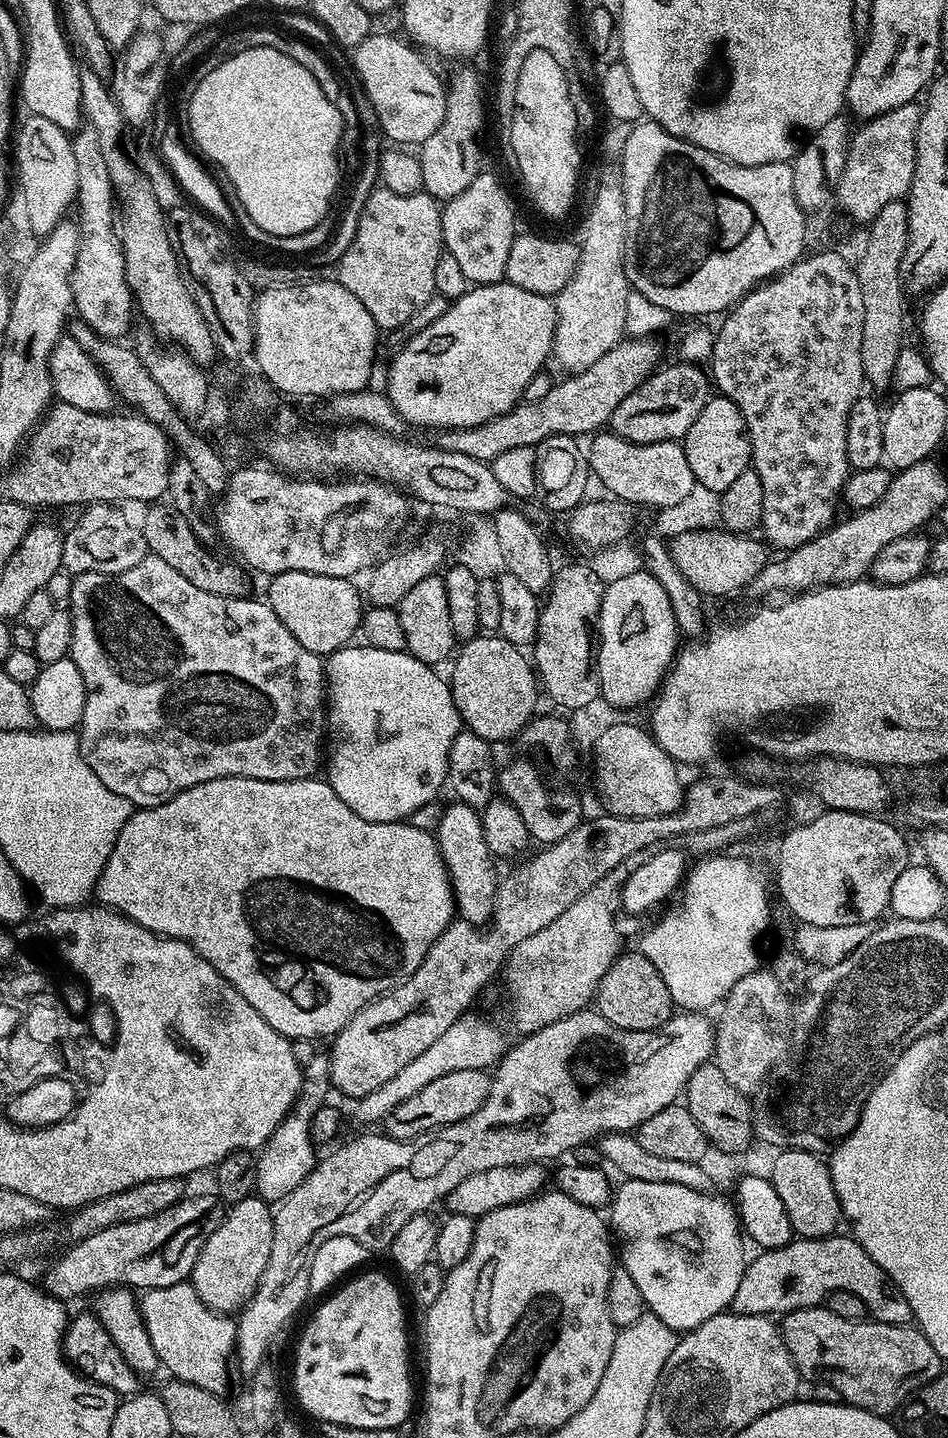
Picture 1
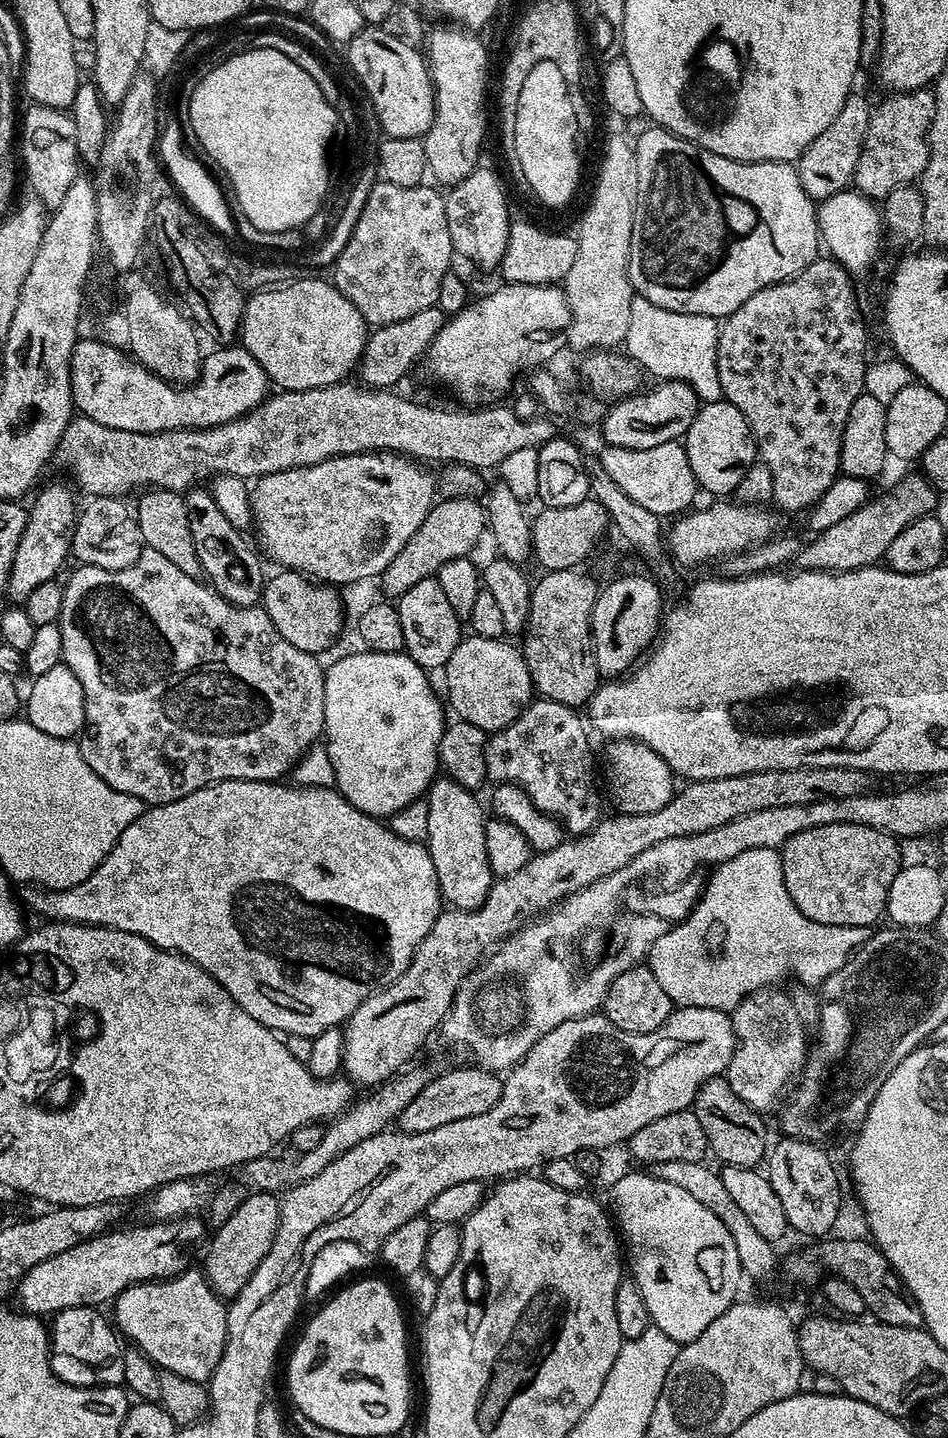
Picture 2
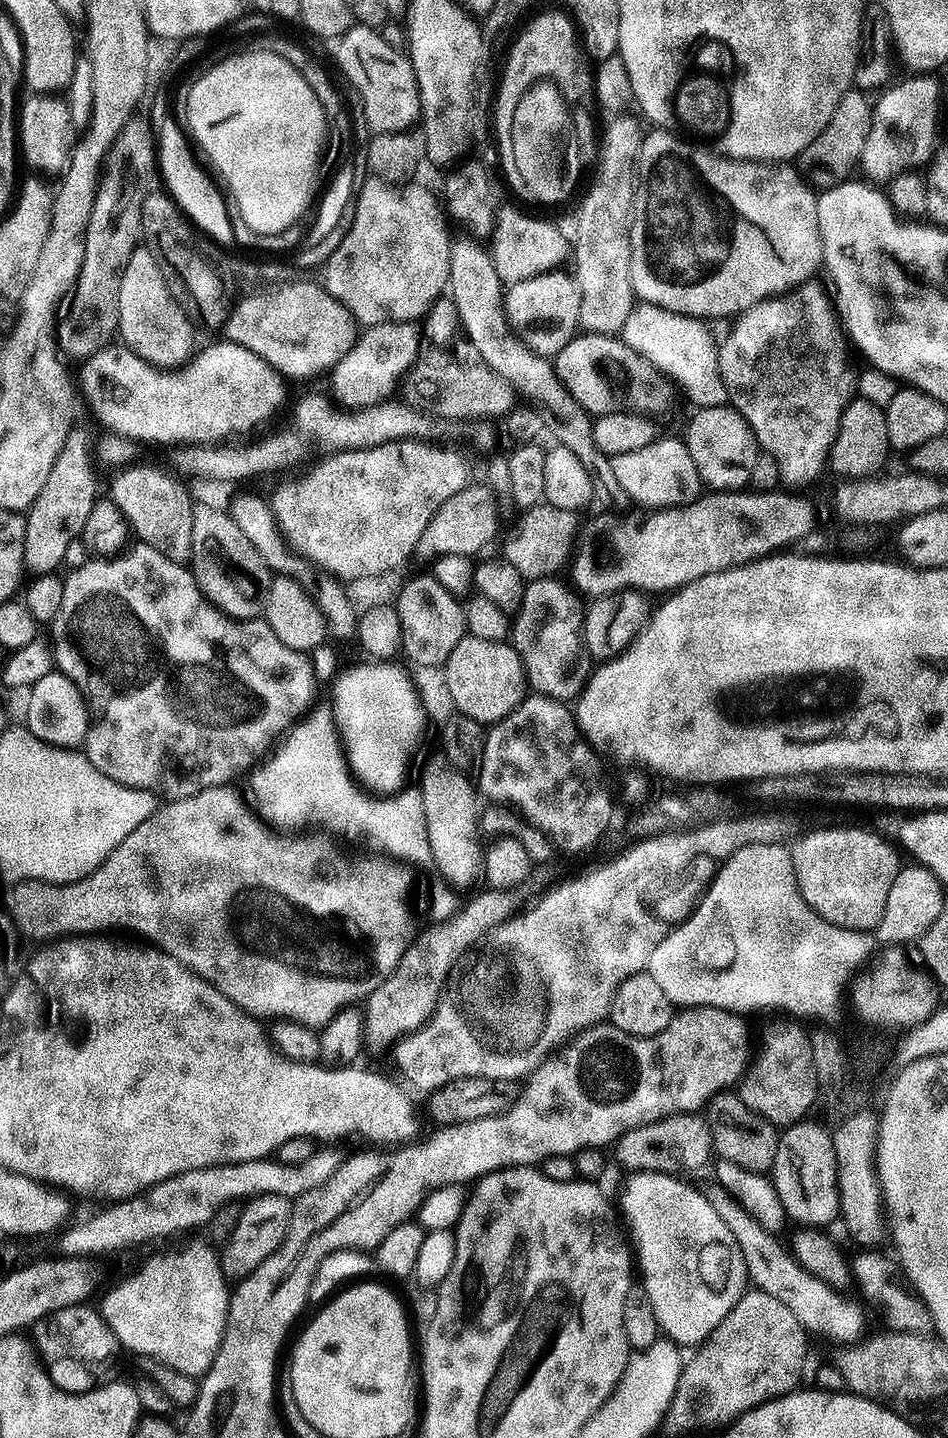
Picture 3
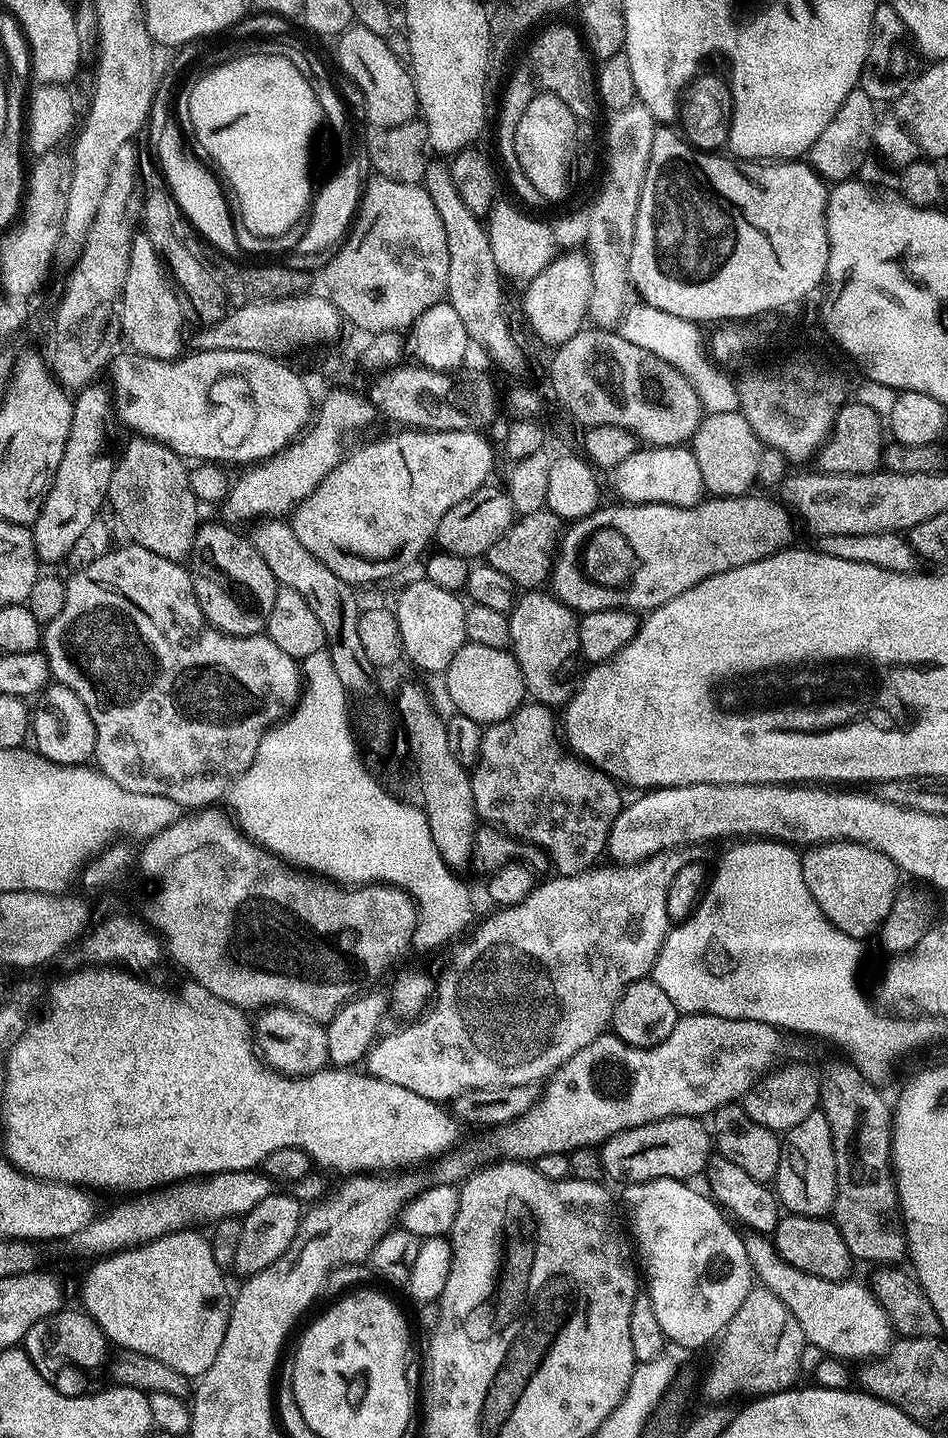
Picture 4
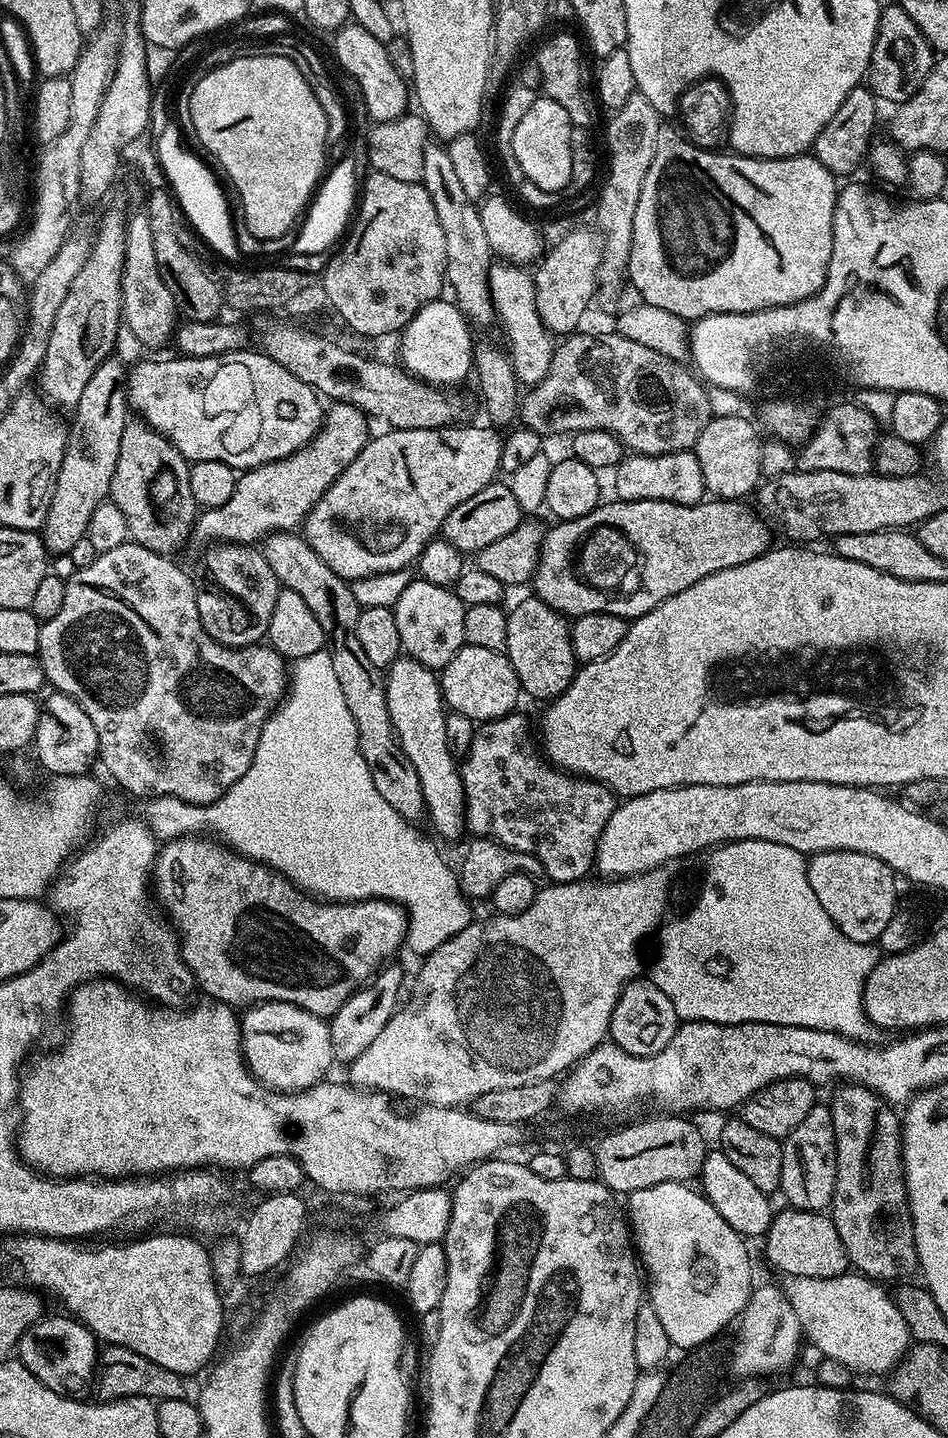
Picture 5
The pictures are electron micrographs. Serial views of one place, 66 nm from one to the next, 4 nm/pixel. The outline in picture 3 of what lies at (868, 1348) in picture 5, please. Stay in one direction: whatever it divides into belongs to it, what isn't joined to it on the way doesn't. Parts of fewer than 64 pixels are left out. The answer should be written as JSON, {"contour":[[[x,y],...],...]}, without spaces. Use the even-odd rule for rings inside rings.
{"contour":[[[709,1183],[706,1195],[710,1206],[714,1206],[717,1221],[734,1234],[734,1242],[738,1242],[738,1250],[742,1254],[742,1262],[748,1271],[748,1279],[753,1289],[770,1294],[770,1298],[778,1298],[794,1318],[803,1326],[804,1331],[813,1337],[825,1336],[837,1344],[847,1346],[861,1339],[860,1331],[864,1328],[864,1316],[860,1313],[861,1305],[847,1300],[837,1289],[826,1286],[814,1274],[810,1274],[797,1262],[787,1247],[780,1245],[779,1235],[762,1230],[758,1222],[731,1196],[722,1185]]]}

